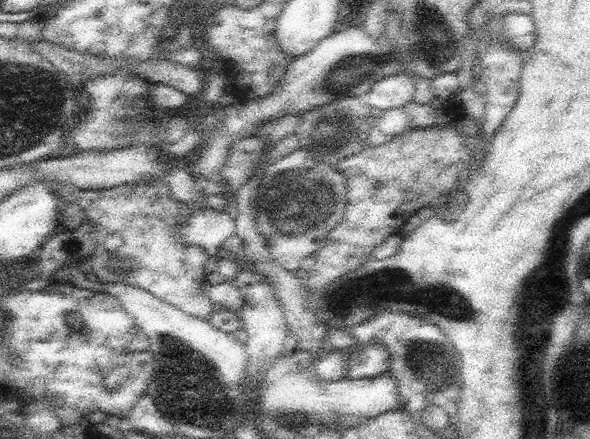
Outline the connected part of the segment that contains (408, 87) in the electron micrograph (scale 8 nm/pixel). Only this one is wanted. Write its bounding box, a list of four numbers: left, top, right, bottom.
[369,72,415,110]

